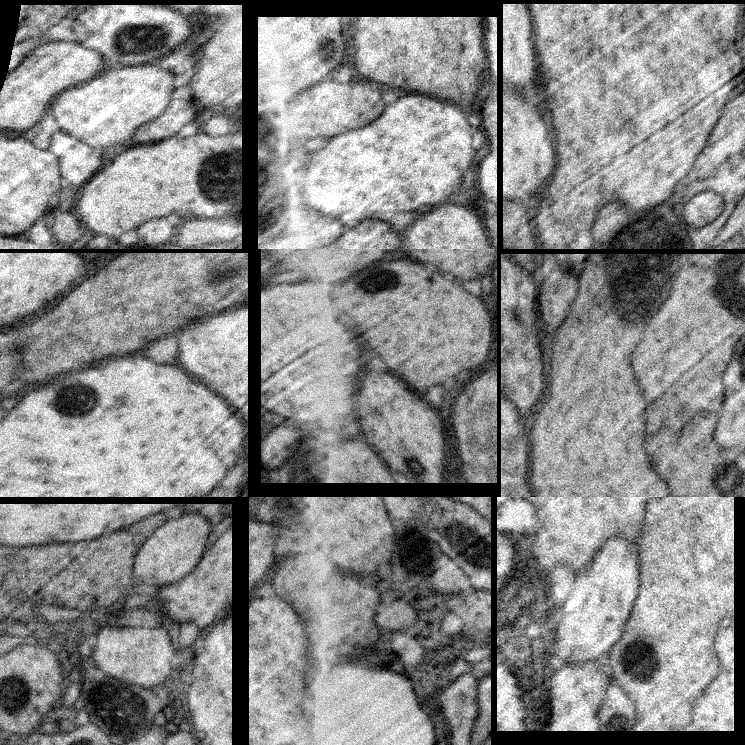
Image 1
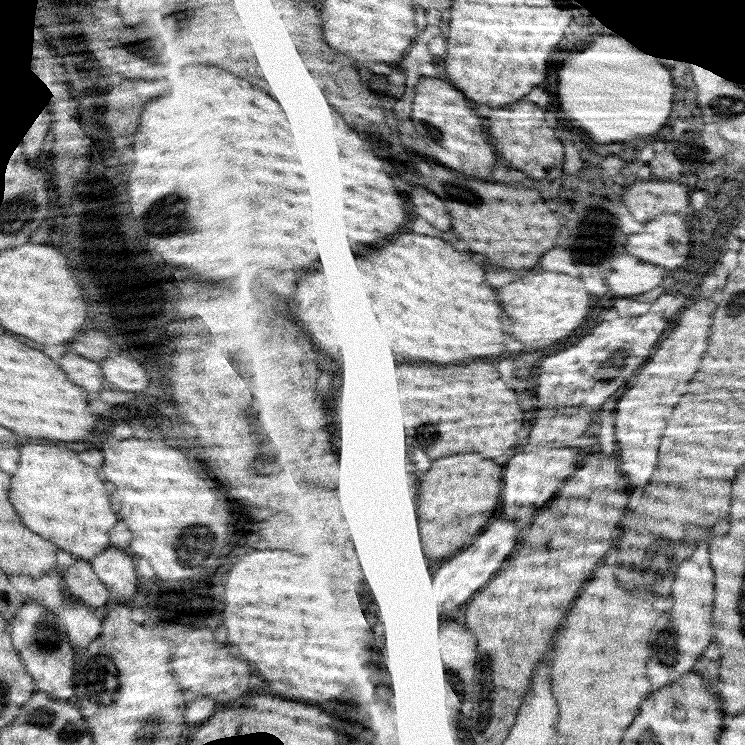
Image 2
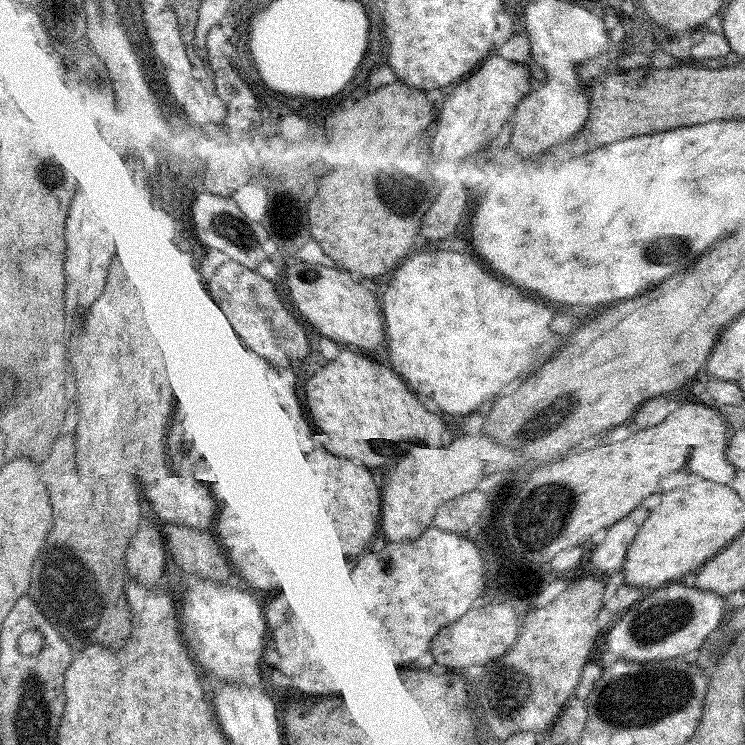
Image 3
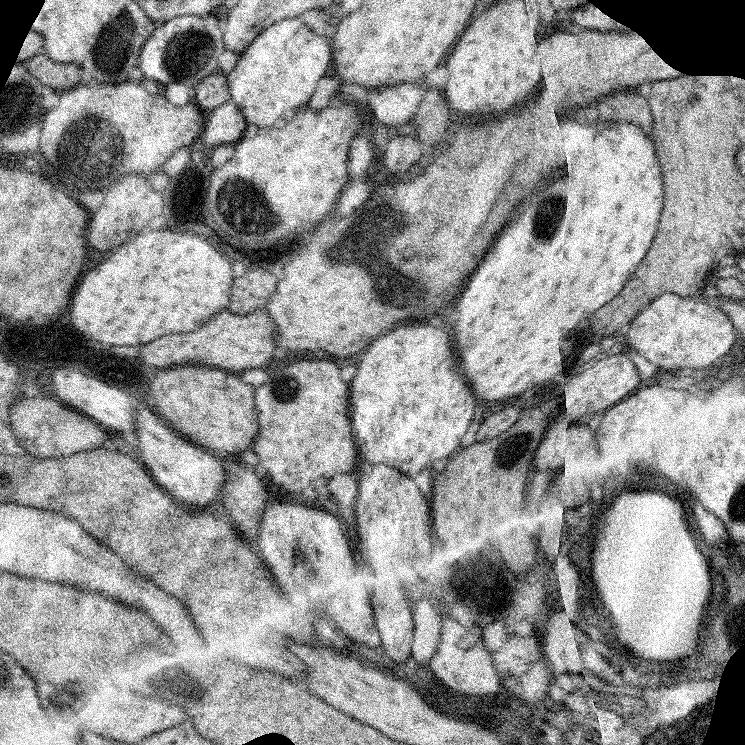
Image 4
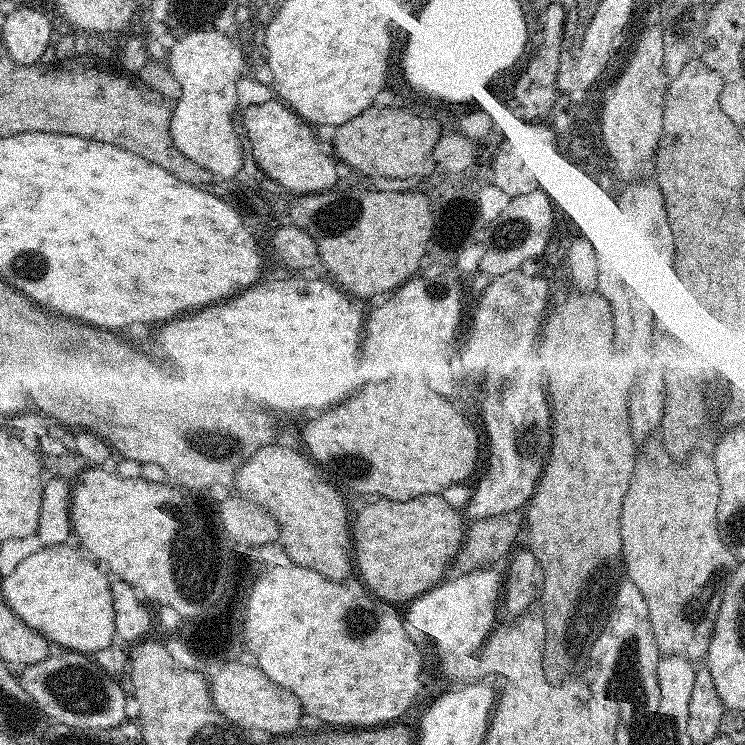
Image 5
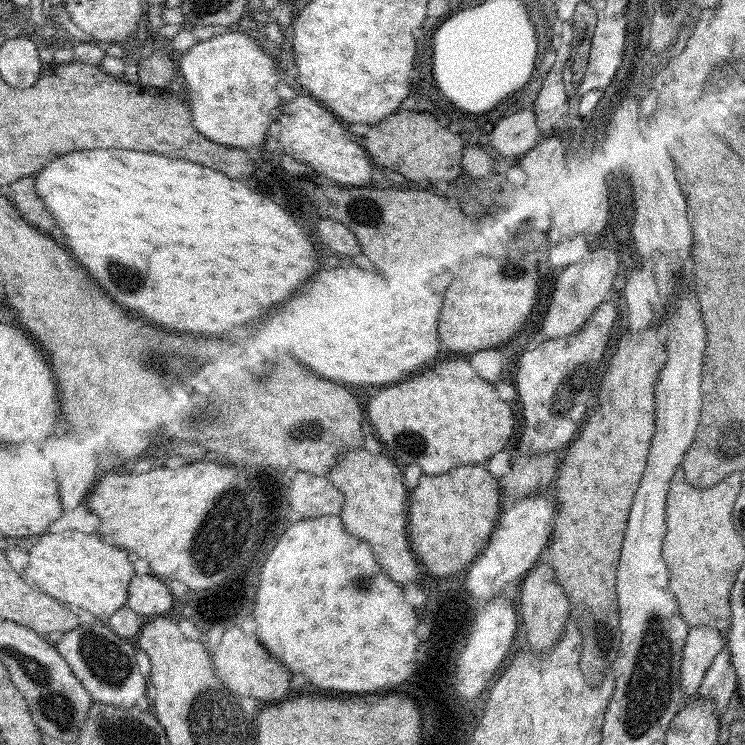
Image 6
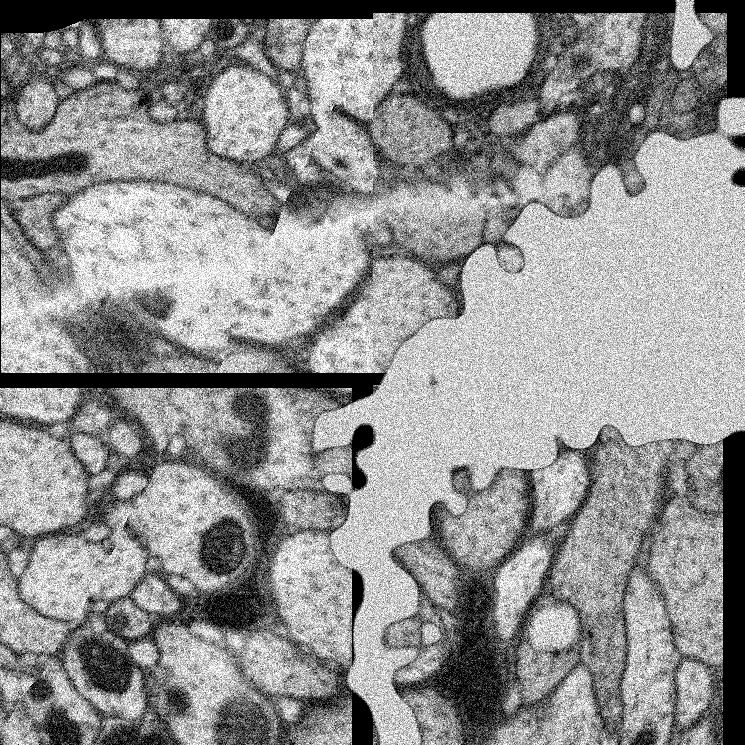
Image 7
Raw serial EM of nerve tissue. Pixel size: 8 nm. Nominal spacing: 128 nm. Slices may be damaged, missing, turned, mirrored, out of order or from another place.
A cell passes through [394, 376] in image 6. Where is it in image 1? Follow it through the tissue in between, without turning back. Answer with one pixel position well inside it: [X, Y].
[293, 346]

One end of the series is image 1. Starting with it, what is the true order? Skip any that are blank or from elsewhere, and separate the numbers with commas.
1, 3, 5, 6, 4, 7, 2

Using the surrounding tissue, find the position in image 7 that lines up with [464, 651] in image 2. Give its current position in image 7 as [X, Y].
[560, 623]

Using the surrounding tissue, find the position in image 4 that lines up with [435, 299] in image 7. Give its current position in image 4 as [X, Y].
[409, 469]

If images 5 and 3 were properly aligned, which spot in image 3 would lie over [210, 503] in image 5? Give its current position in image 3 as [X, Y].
[489, 496]

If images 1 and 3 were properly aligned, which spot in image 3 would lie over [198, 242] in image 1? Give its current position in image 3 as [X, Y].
[594, 428]

